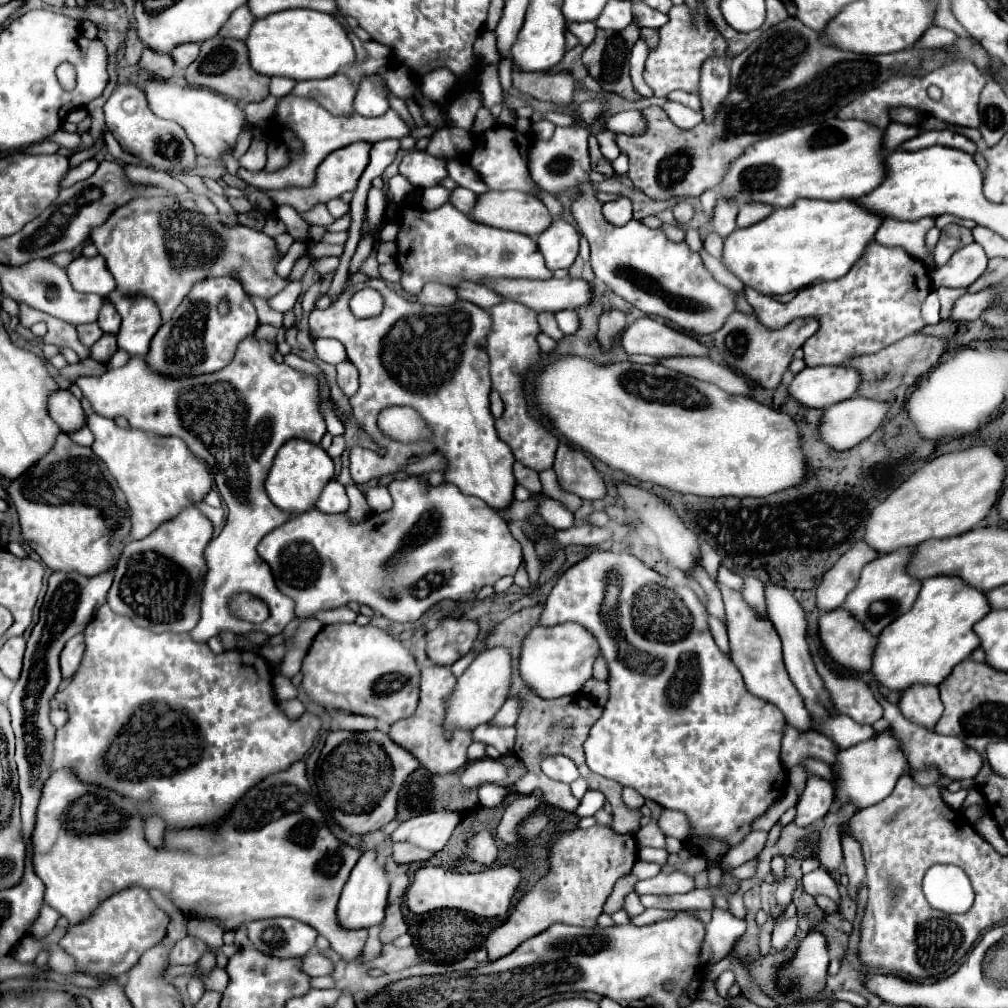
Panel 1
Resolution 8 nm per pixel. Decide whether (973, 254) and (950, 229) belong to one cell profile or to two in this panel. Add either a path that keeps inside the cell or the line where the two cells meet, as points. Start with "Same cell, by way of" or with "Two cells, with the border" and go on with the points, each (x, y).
Two cells, with the border (934, 269), (944, 266), (957, 250), (972, 244), (973, 240)

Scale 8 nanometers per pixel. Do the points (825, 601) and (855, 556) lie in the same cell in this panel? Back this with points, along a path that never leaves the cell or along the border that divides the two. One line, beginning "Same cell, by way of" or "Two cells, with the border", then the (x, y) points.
Same cell, by way of (840, 578)

